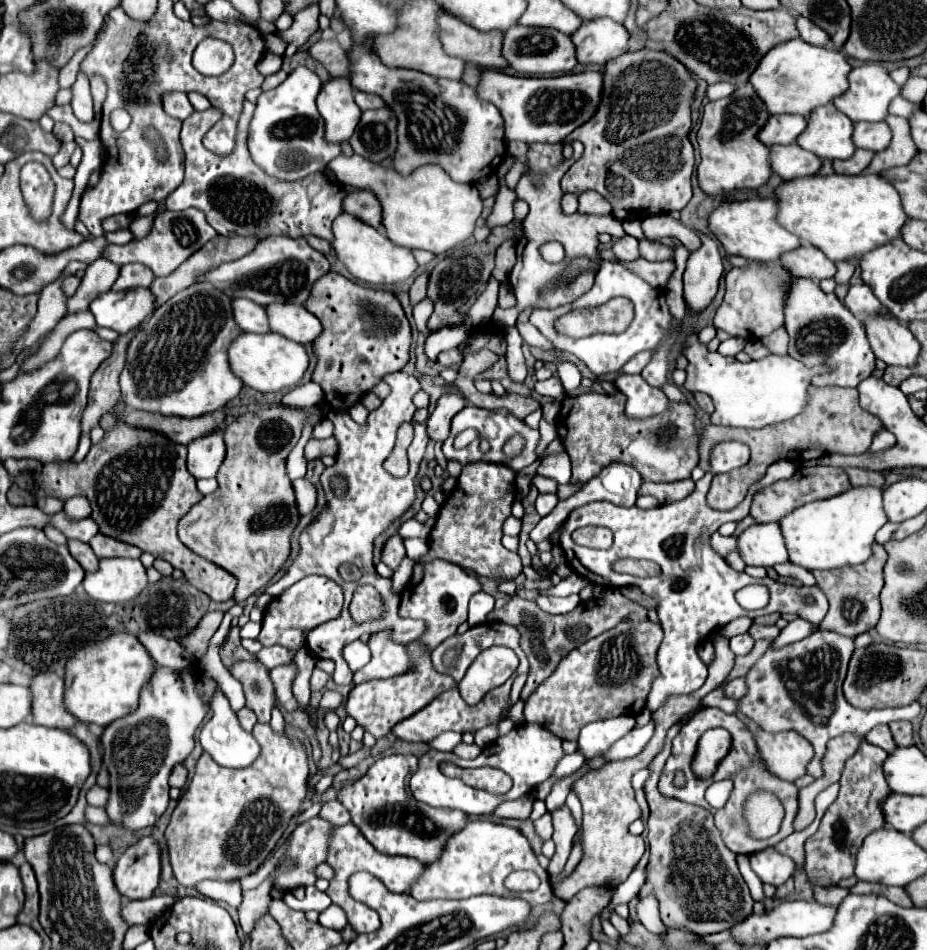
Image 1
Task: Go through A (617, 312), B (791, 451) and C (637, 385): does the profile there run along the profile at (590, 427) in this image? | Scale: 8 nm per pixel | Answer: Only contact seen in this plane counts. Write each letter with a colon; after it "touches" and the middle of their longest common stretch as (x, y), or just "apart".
A: apart
B: touches (698, 450)
C: touches (639, 419)

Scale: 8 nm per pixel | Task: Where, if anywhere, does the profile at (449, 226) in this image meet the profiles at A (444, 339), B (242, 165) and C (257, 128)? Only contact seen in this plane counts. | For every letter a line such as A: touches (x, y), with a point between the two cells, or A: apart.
A: apart
B: touches (340, 183)
C: touches (332, 159)

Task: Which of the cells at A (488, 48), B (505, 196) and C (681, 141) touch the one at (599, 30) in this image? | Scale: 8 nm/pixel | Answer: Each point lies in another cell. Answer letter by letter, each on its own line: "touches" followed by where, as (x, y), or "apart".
A: apart
B: apart
C: touches (616, 57)

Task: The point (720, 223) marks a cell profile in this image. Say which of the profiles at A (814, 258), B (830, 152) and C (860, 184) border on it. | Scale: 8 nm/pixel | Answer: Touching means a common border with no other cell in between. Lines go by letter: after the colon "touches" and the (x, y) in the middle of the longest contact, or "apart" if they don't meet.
A: touches (790, 251)
B: apart
C: touches (785, 227)

